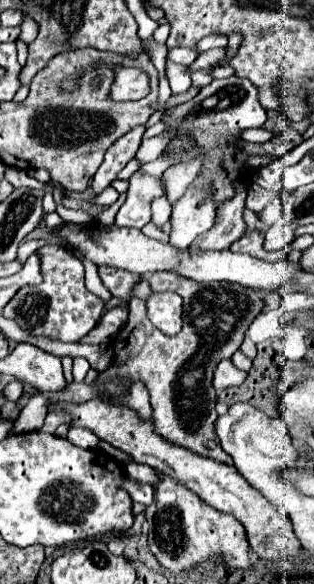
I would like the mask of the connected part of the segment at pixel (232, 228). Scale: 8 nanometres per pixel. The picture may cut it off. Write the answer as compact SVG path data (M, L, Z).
M237 183L235 197L219 207L217 223L213 225L213 229L197 237L197 241L193 241L189 249L229 249L233 241L241 239L245 233L245 221L243 221L245 197L247 197L245 185Z

